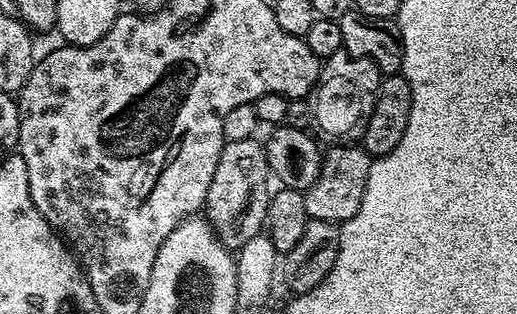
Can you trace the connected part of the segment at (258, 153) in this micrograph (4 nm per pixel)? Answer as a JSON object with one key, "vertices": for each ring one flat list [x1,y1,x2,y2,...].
{"vertices":[[251,137,247,140,226,142,219,156,219,164,215,164,215,176,211,176,211,188,207,188,204,217,218,241,230,252,240,250,243,244,247,244,247,240,262,233,265,225,265,213,271,193,271,175,265,147,257,141,256,137]]}

